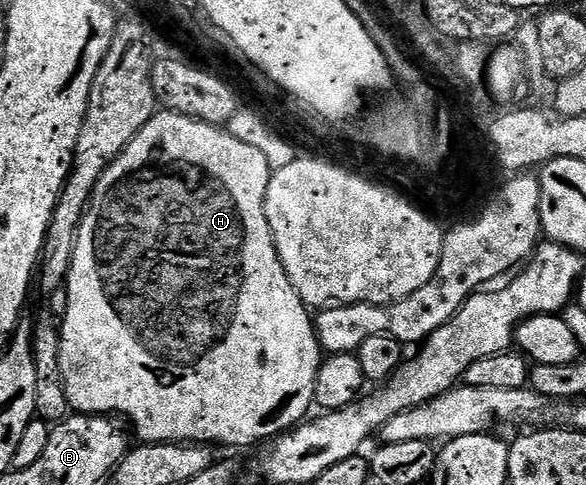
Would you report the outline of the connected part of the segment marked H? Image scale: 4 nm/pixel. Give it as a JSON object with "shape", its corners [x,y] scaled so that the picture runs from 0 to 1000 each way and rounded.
{"shape":[[[280,225],[270,227],[261,245],[251,249],[251,258],[244,258],[239,274],[210,307],[206,322],[183,346],[159,392],[152,427],[147,431],[142,456],[131,474],[128,522],[125,524],[114,577],[118,610],[111,616],[111,660],[102,660],[101,666],[108,794],[114,810],[114,827],[126,849],[140,856],[184,856],[193,860],[215,856],[227,870],[227,880],[234,887],[235,907],[241,913],[333,913],[338,918],[372,918],[370,913],[379,913],[384,922],[425,922],[430,913],[449,911],[451,905],[461,903],[459,907],[464,907],[468,901],[478,901],[486,891],[500,887],[529,854],[529,849],[526,852],[527,837],[532,841],[538,831],[538,794],[541,792],[541,771],[551,746],[551,726],[548,707],[541,701],[536,652],[531,647],[529,635],[522,633],[517,619],[510,612],[503,588],[497,588],[497,579],[480,544],[473,505],[466,495],[466,480],[456,452],[456,431],[452,429],[461,359],[462,346],[456,324],[449,315],[442,315],[442,307],[435,307],[428,299],[403,287],[382,260],[369,254],[348,254],[345,245],[328,245],[317,237],[307,237],[297,229],[283,229]]]}

